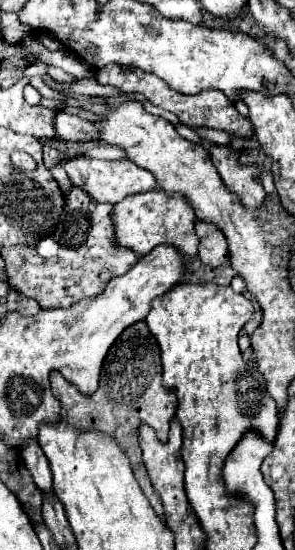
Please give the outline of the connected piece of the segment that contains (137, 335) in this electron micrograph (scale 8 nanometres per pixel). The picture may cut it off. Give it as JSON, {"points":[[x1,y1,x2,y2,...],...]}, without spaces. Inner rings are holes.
{"points":[[137,322,137,324,129,326,117,338,117,342,113,344,113,348,109,350,109,354,105,358,99,388,91,398,85,398,79,390,73,388,73,384,65,382,61,378,61,374,51,374,51,390,53,390,53,396,61,402,63,416,65,416,63,420,67,420,67,424,71,424,73,428,83,430,83,432,97,430,101,434,107,434,109,438,113,438,119,444,119,448,131,460,131,466,135,470,135,478,137,478,141,490,145,492,145,496,151,502,157,516,165,522,161,498,153,490,149,476,145,472,145,466,141,462,141,450,139,450,137,436,139,436,139,426,145,422,155,430,157,438,165,444,167,432,169,432,169,422,175,418,177,400,175,400,175,394,171,390,165,390,161,384,161,352,159,352,159,344,153,338,153,334,149,332,147,324]]}

